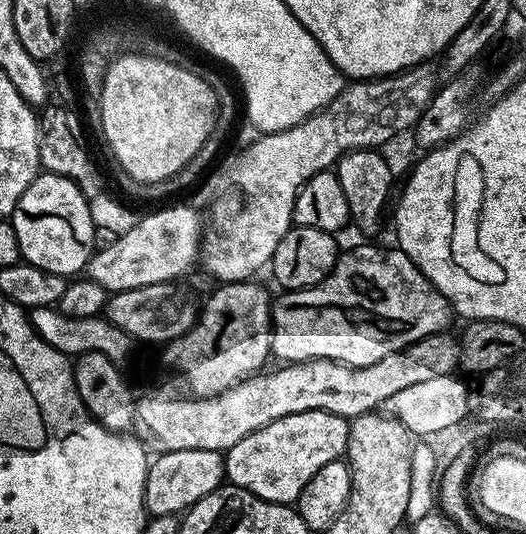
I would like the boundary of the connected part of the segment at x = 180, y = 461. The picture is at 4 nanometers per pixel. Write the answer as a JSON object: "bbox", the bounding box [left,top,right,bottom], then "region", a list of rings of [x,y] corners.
{"bbox":[145,450,227,517],"region":[[[173,450],[159,452],[150,461],[145,484],[145,502],[152,517],[174,516],[186,513],[199,504],[205,494],[222,488],[227,475],[227,461],[224,453],[213,450]]]}

